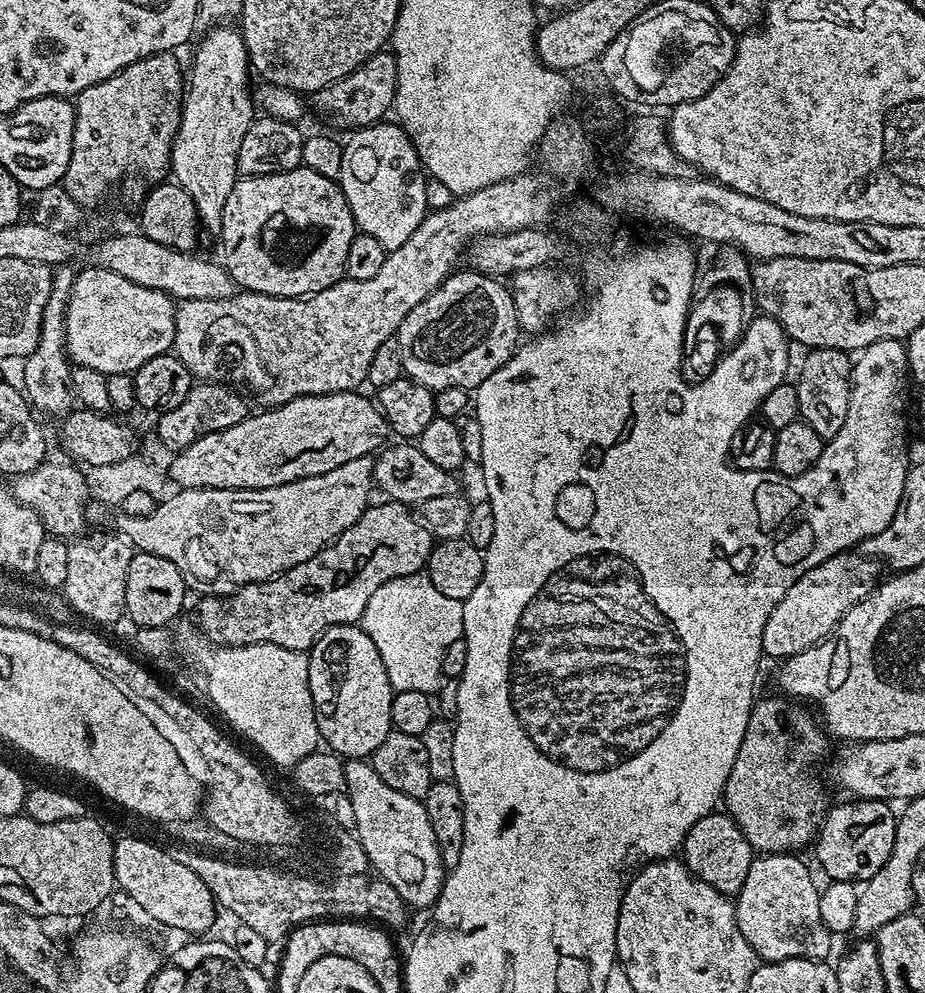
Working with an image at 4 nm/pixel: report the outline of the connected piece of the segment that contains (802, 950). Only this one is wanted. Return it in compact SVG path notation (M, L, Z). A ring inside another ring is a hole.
M787 852L757 855L750 874L746 874L746 882L742 882L742 890L734 897L738 930L742 930L742 938L750 942L761 961L790 958L827 961L832 952L833 933L822 922L822 914L818 914L820 888L800 858Z

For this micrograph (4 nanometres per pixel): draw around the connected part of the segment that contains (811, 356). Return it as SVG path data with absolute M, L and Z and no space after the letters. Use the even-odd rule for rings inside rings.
M813 348L807 353L800 377L794 380L798 394L799 419L821 436L824 441L834 438L846 422L846 410L850 410L853 361L849 353L833 348Z

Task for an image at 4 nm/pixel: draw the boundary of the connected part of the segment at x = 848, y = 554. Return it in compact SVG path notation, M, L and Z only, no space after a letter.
M856 550L840 552L826 558L814 570L806 570L786 595L782 602L774 606L774 614L766 618L766 630L762 630L762 650L764 656L787 658L810 650L821 640L831 637L840 619L845 616L859 600L865 600L881 579L881 561L865 556Z

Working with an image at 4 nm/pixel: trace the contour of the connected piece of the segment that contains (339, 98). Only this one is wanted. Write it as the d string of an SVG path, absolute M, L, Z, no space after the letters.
M381 50L371 56L356 71L346 78L321 90L318 94L320 106L332 117L333 122L347 130L360 129L379 123L395 105L397 92L397 62L391 51Z

